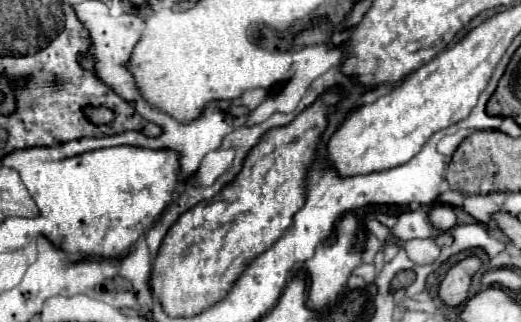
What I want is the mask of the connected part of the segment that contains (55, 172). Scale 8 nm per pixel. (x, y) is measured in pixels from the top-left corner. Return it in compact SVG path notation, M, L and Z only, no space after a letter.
M118 145L62 161L36 161L34 183L38 183L38 165L38 195L30 193L38 207L34 219L50 225L46 239L52 245L66 253L86 253L92 259L120 259L132 251L136 241L172 203L172 195L180 183L180 153L172 149Z

